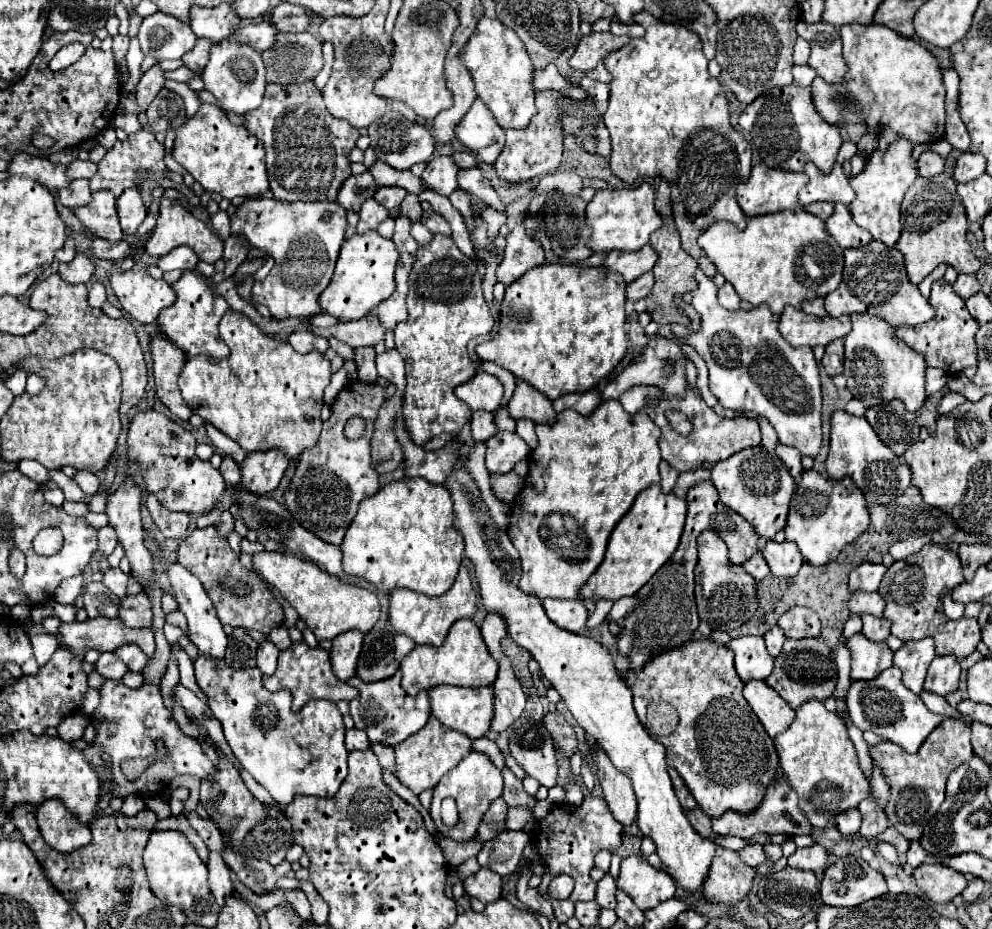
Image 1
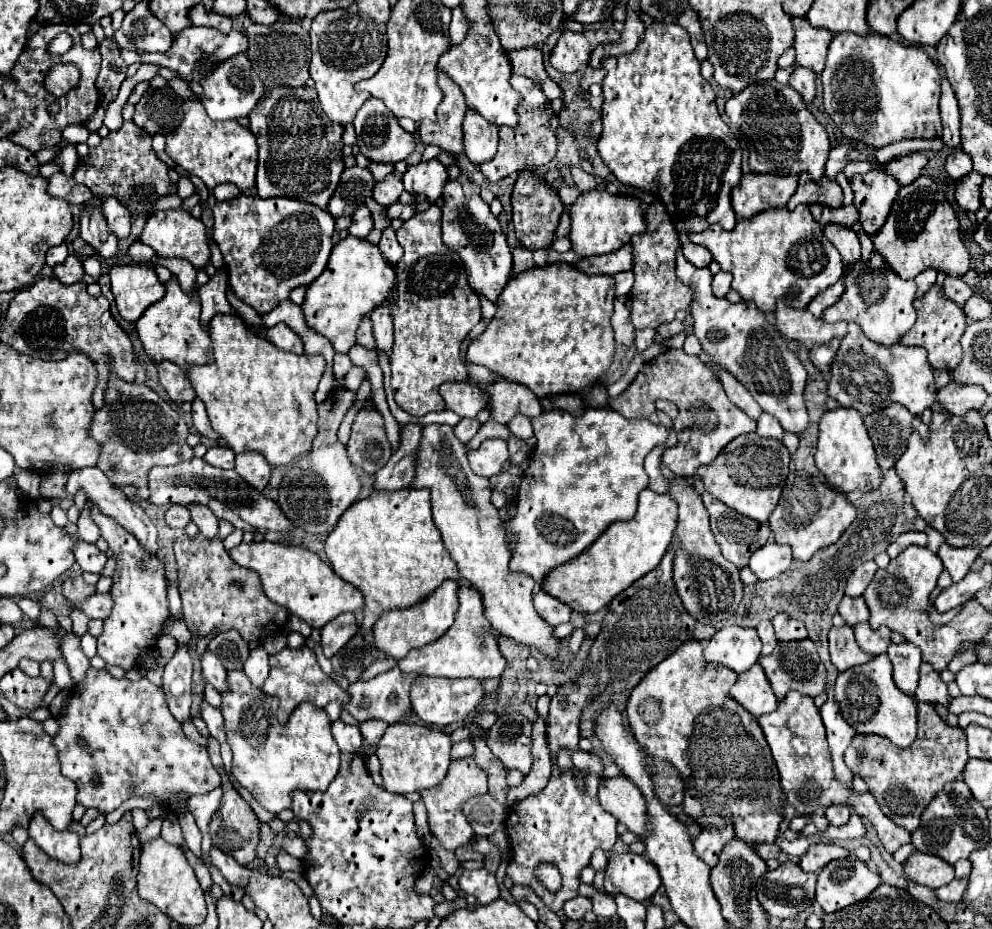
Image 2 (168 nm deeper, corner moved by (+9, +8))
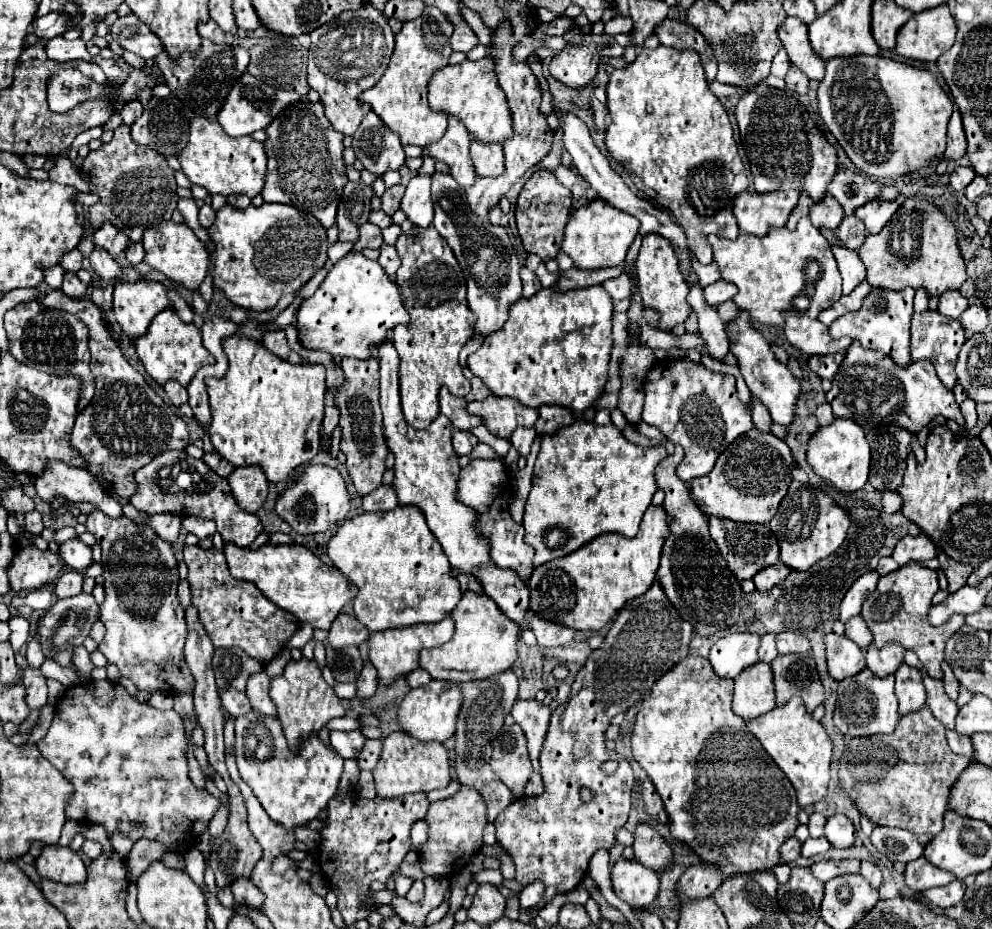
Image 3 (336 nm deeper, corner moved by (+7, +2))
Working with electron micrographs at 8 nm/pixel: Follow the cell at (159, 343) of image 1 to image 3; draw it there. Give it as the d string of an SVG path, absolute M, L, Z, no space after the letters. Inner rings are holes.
M167 381L163 389L165 389L165 393L167 393L167 397L171 399L173 405L179 407L181 403L187 403L187 389L177 385L177 381Z

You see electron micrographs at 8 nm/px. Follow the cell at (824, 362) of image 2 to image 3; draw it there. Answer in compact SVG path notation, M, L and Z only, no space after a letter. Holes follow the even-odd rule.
M845 351L835 353L835 355L825 355L825 357L811 357L809 367L821 377L821 379L833 379L837 373L841 361L845 359Z

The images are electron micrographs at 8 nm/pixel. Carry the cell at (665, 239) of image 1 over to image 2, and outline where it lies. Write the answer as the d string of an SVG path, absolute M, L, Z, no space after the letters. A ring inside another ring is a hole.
M655 199L651 205L647 205L645 219L647 219L647 231L631 239L635 251L635 267L633 267L635 285L629 293L631 321L635 329L643 329L643 327L657 329L659 325L673 321L679 309L687 309L691 305L693 291L675 275L675 257L677 251L681 249L681 241L679 241L679 233L675 231L665 211L665 205L659 199Z

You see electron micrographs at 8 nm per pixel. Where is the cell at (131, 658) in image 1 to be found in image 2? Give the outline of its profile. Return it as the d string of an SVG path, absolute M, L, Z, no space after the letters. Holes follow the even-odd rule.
M99 507L91 509L91 519L101 529L101 537L109 543L117 559L117 569L113 573L113 613L105 619L105 629L97 637L97 655L111 665L119 665L125 671L133 669L139 661L139 655L147 649L153 649L159 637L161 623L169 617L169 601L167 601L167 583L165 583L165 569L161 559L151 559L147 551L139 545L139 541L119 527L115 519L103 515Z

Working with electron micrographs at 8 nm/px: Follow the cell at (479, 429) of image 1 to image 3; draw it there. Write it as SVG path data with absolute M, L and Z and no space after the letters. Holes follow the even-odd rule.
M453 431L453 437L451 437L451 443L453 443L453 449L457 455L469 455L475 445L479 443L477 437L473 433L465 433L465 431Z

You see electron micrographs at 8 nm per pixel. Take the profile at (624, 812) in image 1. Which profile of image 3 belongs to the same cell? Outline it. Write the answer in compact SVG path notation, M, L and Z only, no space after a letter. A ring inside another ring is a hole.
M641 823L635 829L633 849L635 849L635 861L657 873L663 873L673 867L673 849L653 827L645 823Z

